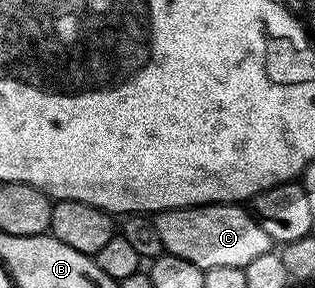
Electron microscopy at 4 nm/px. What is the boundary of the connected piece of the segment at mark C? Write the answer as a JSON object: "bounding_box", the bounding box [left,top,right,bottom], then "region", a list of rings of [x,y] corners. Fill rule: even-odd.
{"bounding_box":[159,204,274,268],"region":[[[206,204],[192,208],[181,208],[176,212],[164,215],[159,238],[164,249],[171,254],[178,254],[180,258],[188,258],[202,268],[216,268],[218,266],[245,267],[255,260],[255,256],[270,253],[274,245],[273,238],[261,226],[260,221],[244,205],[241,204]]]}

